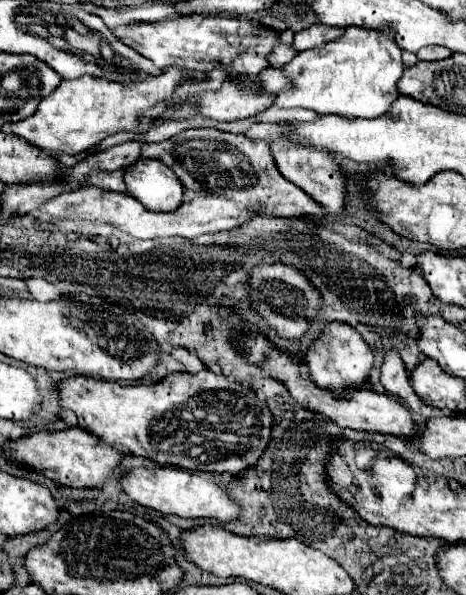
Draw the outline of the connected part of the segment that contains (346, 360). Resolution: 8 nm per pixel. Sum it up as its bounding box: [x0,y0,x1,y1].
[305,322,373,394]

